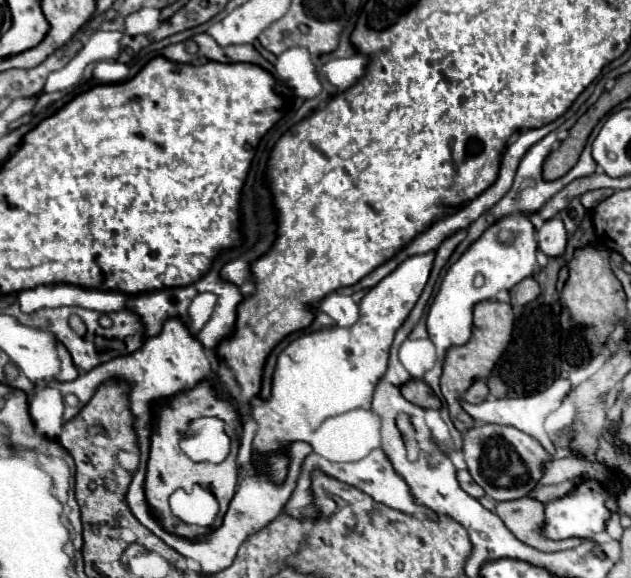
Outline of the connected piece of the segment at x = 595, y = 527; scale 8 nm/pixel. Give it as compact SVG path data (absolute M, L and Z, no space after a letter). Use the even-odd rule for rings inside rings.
M585 481L585 483L579 483L565 497L547 503L543 535L549 539L569 539L569 537L593 539L595 533L605 531L605 521L609 517L609 509L605 507L605 491L609 489L611 487L603 487L597 481Z

